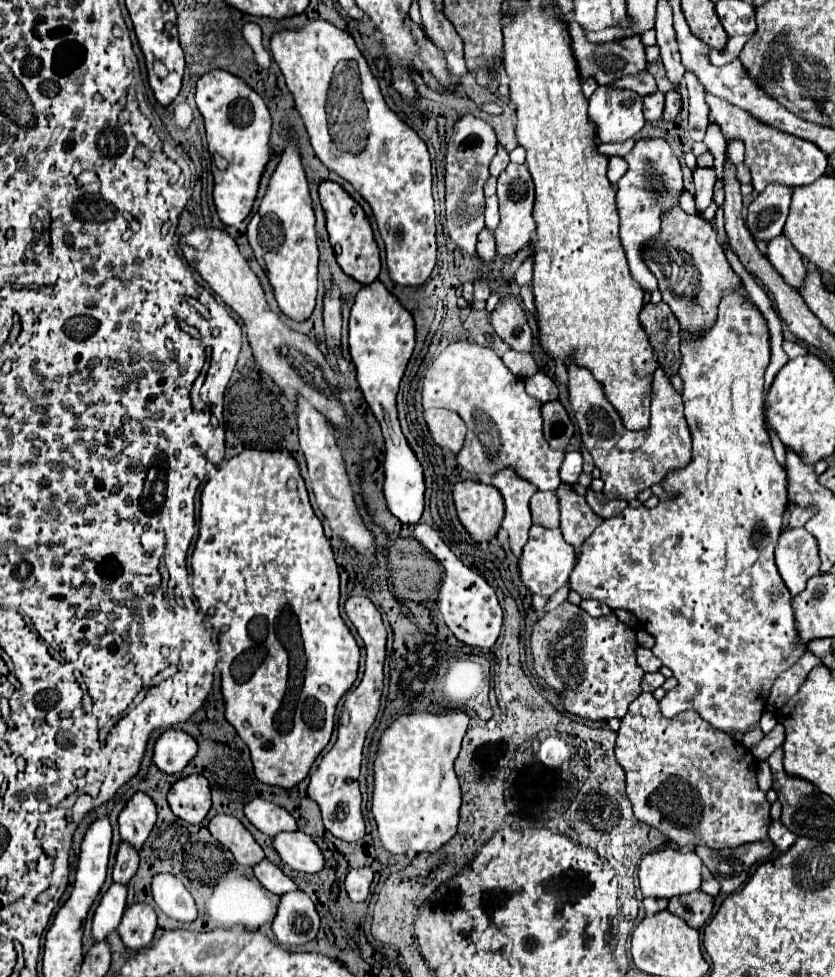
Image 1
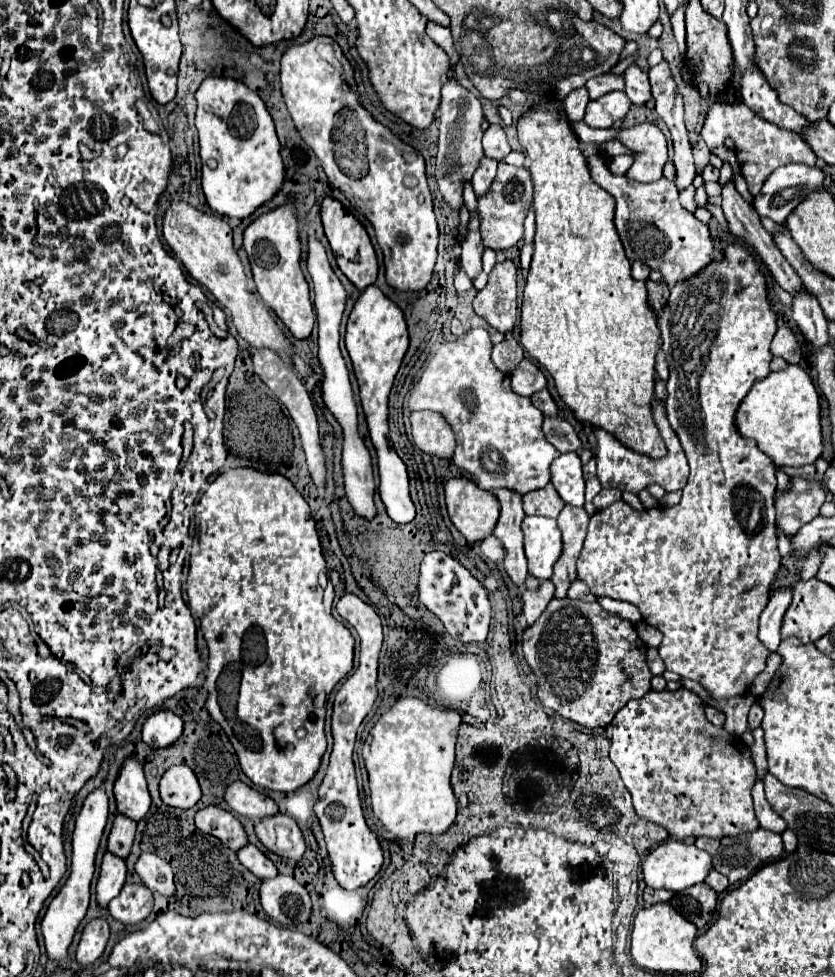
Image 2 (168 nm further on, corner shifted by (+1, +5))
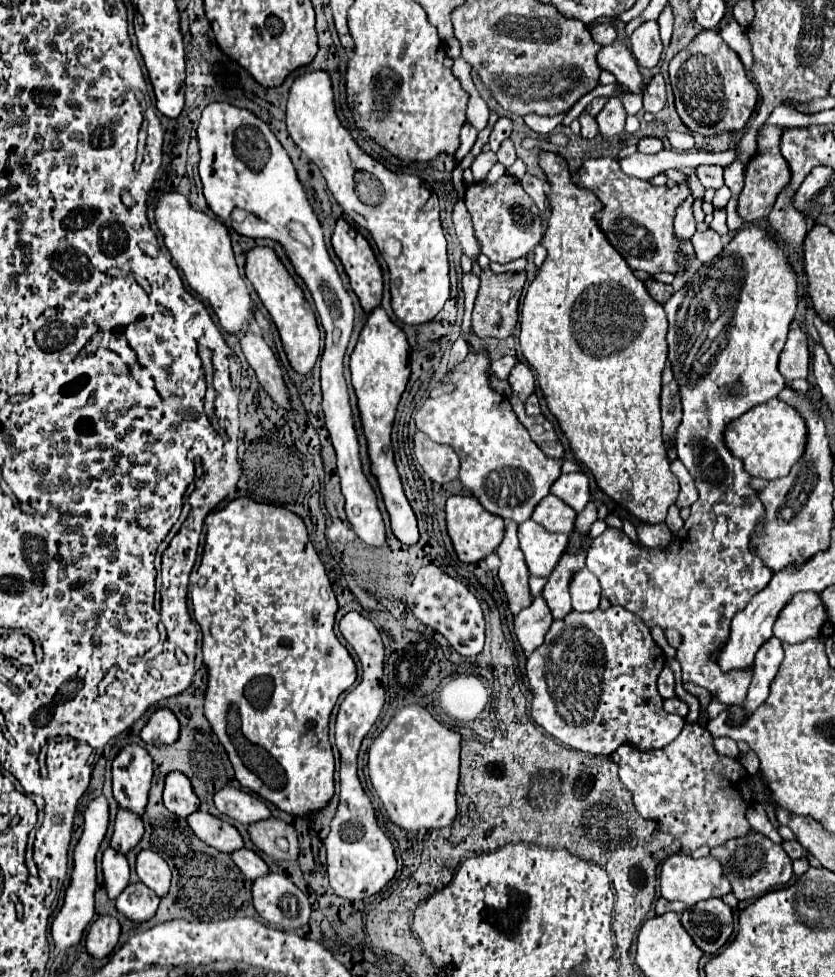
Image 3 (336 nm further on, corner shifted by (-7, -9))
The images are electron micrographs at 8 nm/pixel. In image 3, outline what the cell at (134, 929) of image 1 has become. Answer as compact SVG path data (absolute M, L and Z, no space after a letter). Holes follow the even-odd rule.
M142 882L128 884L120 896L116 898L116 908L120 914L134 922L144 922L150 920L156 914L160 898Z

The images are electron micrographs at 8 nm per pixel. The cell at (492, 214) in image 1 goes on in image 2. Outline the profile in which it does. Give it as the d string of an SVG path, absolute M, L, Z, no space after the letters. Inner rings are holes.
M486 158L486 160L480 164L478 174L472 178L472 186L474 186L474 192L476 192L478 198L484 198L486 192L490 190L492 182L494 182L494 178L496 178L496 166L498 166L498 162Z

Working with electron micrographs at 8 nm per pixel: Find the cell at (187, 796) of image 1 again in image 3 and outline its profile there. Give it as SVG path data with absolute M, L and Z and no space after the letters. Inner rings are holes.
M178 770L166 774L164 806L180 818L190 816L190 812L196 812L198 806L200 806L200 800L196 798L196 794L192 790L190 780Z

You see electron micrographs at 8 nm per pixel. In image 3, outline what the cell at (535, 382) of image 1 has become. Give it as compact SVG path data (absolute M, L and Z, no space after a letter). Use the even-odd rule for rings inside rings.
M518 362L512 368L512 372L508 376L508 382L510 382L512 394L518 396L520 400L526 400L534 392L534 374L524 362Z

